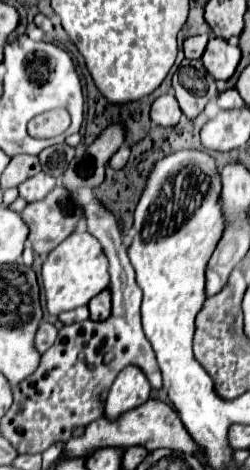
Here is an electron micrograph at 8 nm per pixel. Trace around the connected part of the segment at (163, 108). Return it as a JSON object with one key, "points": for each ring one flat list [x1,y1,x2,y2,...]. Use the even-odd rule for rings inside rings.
{"points":[[165,93,151,105,151,121,161,127,175,127,181,119,181,109,173,93]]}

